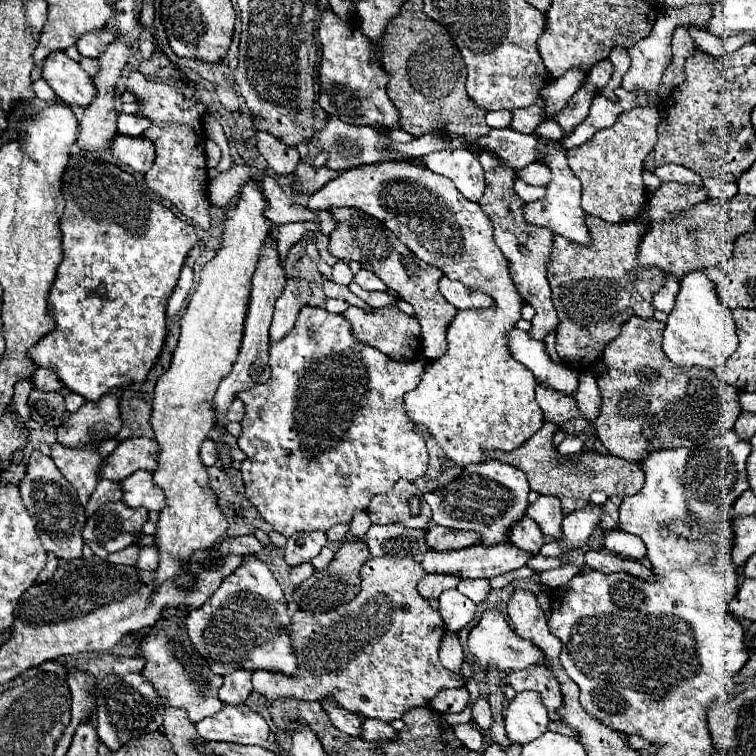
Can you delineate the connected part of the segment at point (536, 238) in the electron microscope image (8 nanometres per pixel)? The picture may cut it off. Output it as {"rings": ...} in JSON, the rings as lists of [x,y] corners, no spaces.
{"rings":[[[483,151],[479,155],[479,161],[485,169],[485,193],[479,201],[481,209],[489,215],[491,223],[493,223],[493,233],[495,233],[495,243],[499,245],[499,249],[503,251],[507,263],[509,263],[509,271],[513,277],[513,283],[519,291],[519,295],[523,297],[525,303],[529,303],[535,309],[535,317],[533,317],[533,327],[529,331],[531,339],[537,341],[545,341],[545,337],[549,333],[555,333],[559,319],[551,301],[551,287],[547,281],[547,263],[551,257],[551,247],[553,247],[553,237],[555,233],[551,229],[543,229],[539,225],[531,225],[525,221],[525,201],[513,191],[513,183],[517,179],[517,173],[505,165],[495,153],[487,153]]]}

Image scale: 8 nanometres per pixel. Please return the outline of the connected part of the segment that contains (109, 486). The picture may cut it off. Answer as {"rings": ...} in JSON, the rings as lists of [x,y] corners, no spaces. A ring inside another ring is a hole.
{"rings":[[[99,481],[97,489],[93,491],[89,503],[85,505],[87,509],[87,515],[91,515],[95,509],[99,509],[101,505],[109,503],[109,501],[121,501],[121,487],[119,483],[113,483],[113,481]]]}

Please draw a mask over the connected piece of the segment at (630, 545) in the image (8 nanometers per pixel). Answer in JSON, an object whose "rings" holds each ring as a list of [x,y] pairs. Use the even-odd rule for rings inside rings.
{"rings":[[[613,531],[605,537],[605,549],[615,553],[615,555],[623,555],[623,557],[633,557],[639,559],[645,555],[645,543],[641,541],[641,537],[625,533],[625,531]]]}

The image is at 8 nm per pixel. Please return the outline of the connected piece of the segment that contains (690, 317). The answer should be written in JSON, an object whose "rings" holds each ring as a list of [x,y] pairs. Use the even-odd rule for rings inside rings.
{"rings":[[[703,269],[689,271],[681,279],[681,289],[675,299],[675,307],[667,319],[663,349],[665,349],[665,355],[677,365],[697,365],[707,369],[719,367],[737,349],[733,315],[719,301],[715,283],[705,275]]]}

